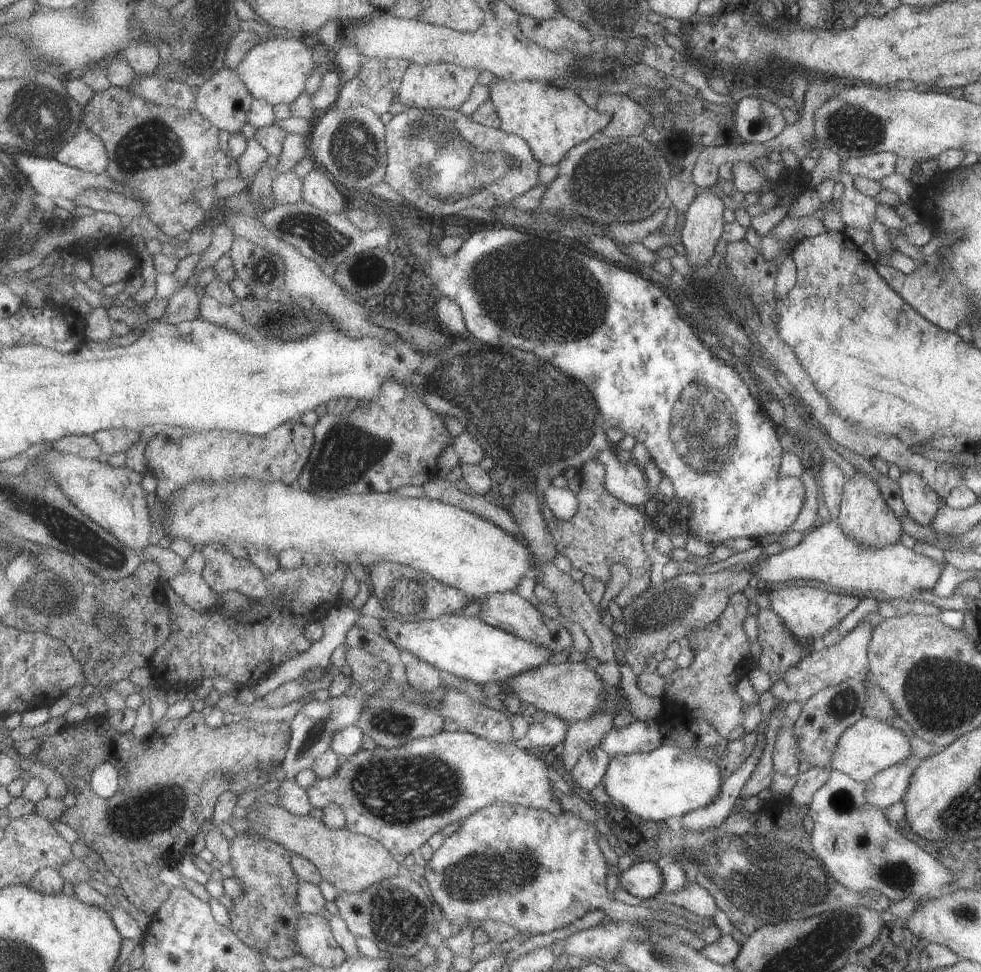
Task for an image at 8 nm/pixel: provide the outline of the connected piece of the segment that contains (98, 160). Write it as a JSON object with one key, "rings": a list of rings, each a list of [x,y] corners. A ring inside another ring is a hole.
{"rings":[[[81,128],[74,140],[61,149],[56,156],[63,164],[86,173],[105,173],[110,163],[104,140],[91,129]]]}

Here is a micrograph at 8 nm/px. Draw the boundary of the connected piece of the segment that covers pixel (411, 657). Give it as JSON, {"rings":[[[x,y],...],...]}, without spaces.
{"rings":[[[403,652],[402,659],[406,668],[407,681],[417,691],[432,693],[441,687],[441,672],[439,669],[410,652]]]}

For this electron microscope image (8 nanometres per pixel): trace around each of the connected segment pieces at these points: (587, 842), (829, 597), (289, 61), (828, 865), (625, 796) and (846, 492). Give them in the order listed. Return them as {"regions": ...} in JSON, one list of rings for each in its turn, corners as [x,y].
{"regions":[[[[489,805],[465,820],[459,832],[445,838],[423,871],[420,880],[441,907],[443,919],[448,921],[493,919],[513,925],[519,932],[537,935],[565,928],[593,910],[601,910],[613,922],[651,919],[651,910],[609,898],[605,890],[605,860],[595,842],[595,830],[589,822],[567,812],[557,816],[548,810],[523,805]]],[[[793,583],[768,588],[768,607],[780,618],[786,631],[797,643],[811,643],[833,628],[851,610],[857,606],[861,596],[856,593],[841,595],[807,587],[798,587]]],[[[289,36],[259,43],[252,47],[237,72],[255,99],[265,99],[272,105],[287,103],[299,98],[306,90],[308,78],[318,70],[318,62],[308,38]]],[[[831,769],[823,786],[813,793],[811,802],[808,804],[808,815],[813,822],[810,843],[825,870],[848,889],[853,889],[855,892],[878,890],[893,903],[898,900],[907,900],[907,898],[913,901],[935,897],[939,893],[939,888],[947,884],[953,886],[953,880],[957,879],[955,874],[947,870],[943,864],[939,864],[939,861],[927,852],[923,852],[917,844],[903,838],[897,829],[888,823],[882,810],[865,800],[864,788],[864,783],[854,781],[844,772]]],[[[672,741],[648,753],[609,757],[600,784],[616,807],[660,824],[712,803],[719,794],[722,780],[718,768],[705,756],[683,753]]],[[[857,470],[856,475],[844,480],[838,513],[836,516],[837,524],[854,543],[863,545],[864,547],[879,548],[893,543],[899,543],[902,528],[900,520],[885,504],[879,489],[873,484],[872,480]]]]}

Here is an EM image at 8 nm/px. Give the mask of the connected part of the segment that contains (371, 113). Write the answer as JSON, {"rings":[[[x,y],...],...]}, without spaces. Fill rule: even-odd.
{"rings":[[[334,106],[320,118],[309,136],[309,150],[315,165],[322,166],[332,178],[351,190],[367,191],[384,182],[388,167],[385,137],[386,124],[372,108],[361,106],[340,111]]]}

